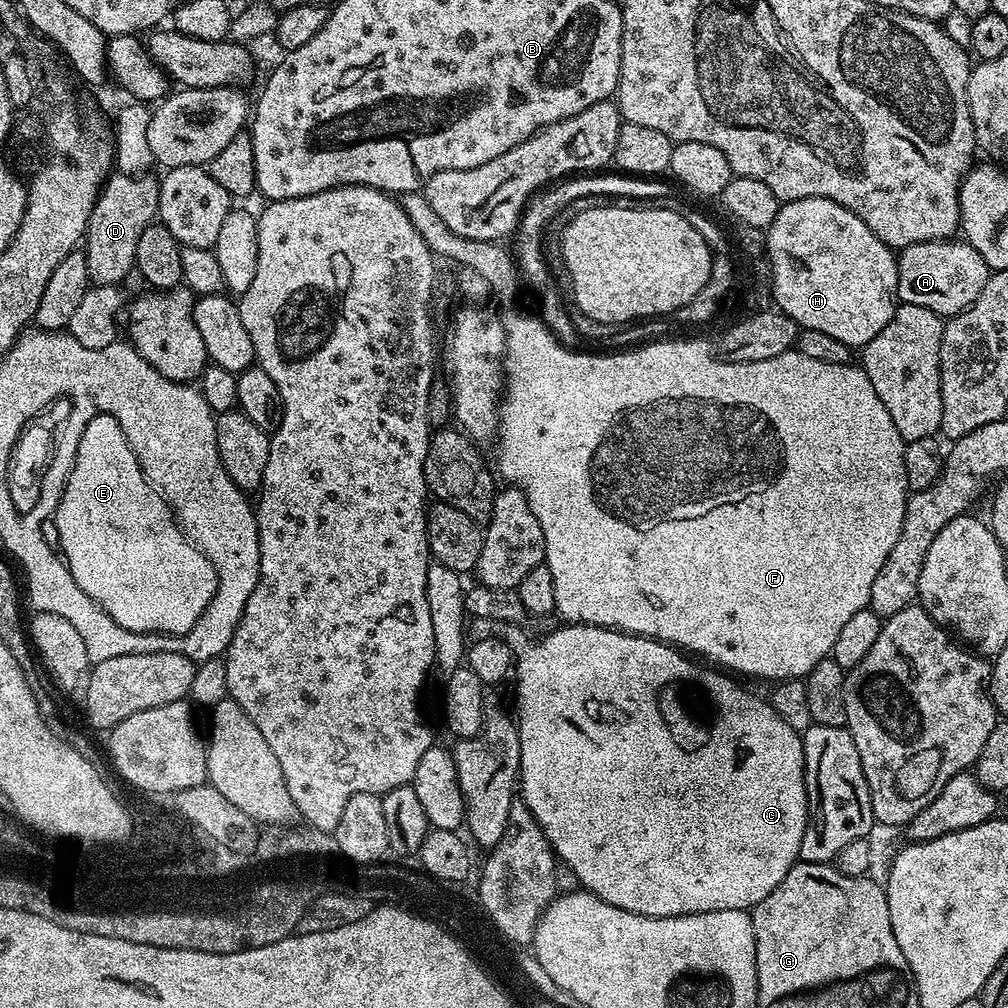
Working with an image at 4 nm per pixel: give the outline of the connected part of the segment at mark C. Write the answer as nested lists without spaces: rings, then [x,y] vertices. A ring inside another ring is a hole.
[[[565,623],[560,627],[564,628],[558,628],[549,636],[542,637],[537,644],[530,645],[521,656],[519,653],[514,664],[517,696],[517,713],[515,712],[515,715],[518,717],[518,731],[520,733],[518,792],[522,797],[522,803],[530,810],[530,814],[534,814],[538,826],[544,831],[549,842],[552,843],[552,850],[556,853],[559,863],[563,867],[565,864],[584,883],[581,885],[587,891],[594,893],[606,902],[610,902],[610,906],[618,906],[622,910],[630,910],[634,914],[666,918],[667,916],[702,914],[714,910],[751,910],[755,908],[758,902],[762,902],[762,898],[766,898],[766,894],[770,894],[774,890],[774,886],[778,886],[778,882],[782,882],[782,878],[786,878],[788,871],[800,860],[802,834],[808,825],[808,788],[804,784],[804,741],[801,733],[794,731],[787,722],[782,722],[782,718],[778,718],[778,710],[774,710],[772,703],[765,697],[763,700],[762,697],[755,696],[754,693],[747,692],[744,688],[739,688],[732,681],[735,679],[731,675],[689,658],[683,651],[677,650],[673,645],[664,643],[663,640],[651,640],[648,636],[634,636],[630,632],[615,628],[599,628],[597,624]]]

